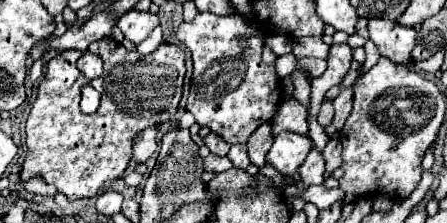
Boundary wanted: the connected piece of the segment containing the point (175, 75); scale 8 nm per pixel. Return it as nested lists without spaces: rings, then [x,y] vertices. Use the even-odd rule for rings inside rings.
[[[106,37],[92,43],[88,51],[102,57],[104,75],[88,81],[76,67],[82,51],[58,53],[46,65],[46,75],[26,121],[28,153],[20,173],[22,181],[42,177],[70,201],[94,197],[106,181],[122,177],[132,159],[132,139],[142,129],[168,121],[176,113],[186,73],[184,51],[170,43],[162,43],[148,57],[140,57]],[[88,83],[102,95],[100,107],[92,115],[80,111],[80,89]]]

